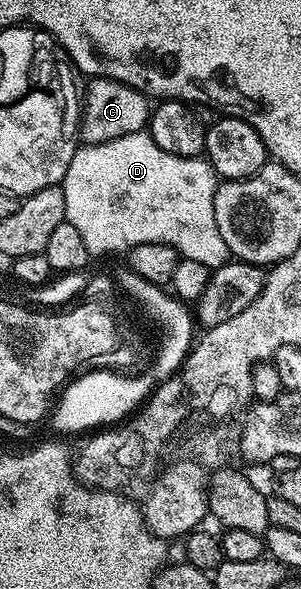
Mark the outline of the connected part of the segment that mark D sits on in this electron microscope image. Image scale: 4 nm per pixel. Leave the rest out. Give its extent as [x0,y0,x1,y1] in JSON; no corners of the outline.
[60,129,231,269]

